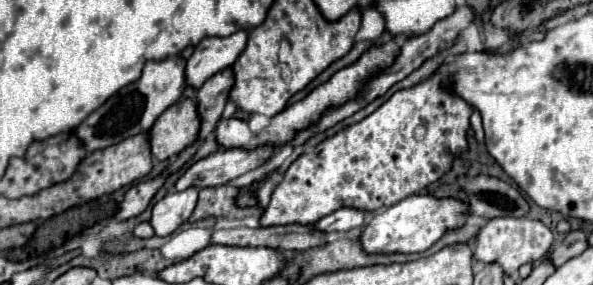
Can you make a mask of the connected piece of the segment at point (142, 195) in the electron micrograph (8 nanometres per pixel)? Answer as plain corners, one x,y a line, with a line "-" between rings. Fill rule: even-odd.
169,166
169,170
165,170
165,172
163,172
159,178
155,178
155,180
149,180
147,184
135,184
135,186
131,186
131,188
125,192
123,200
119,202
119,208
117,208
117,212
115,212
113,218
115,218
115,220
129,220
129,218
139,216
139,214
149,206
153,194
163,186
163,180
165,180
167,172
171,172
171,166

